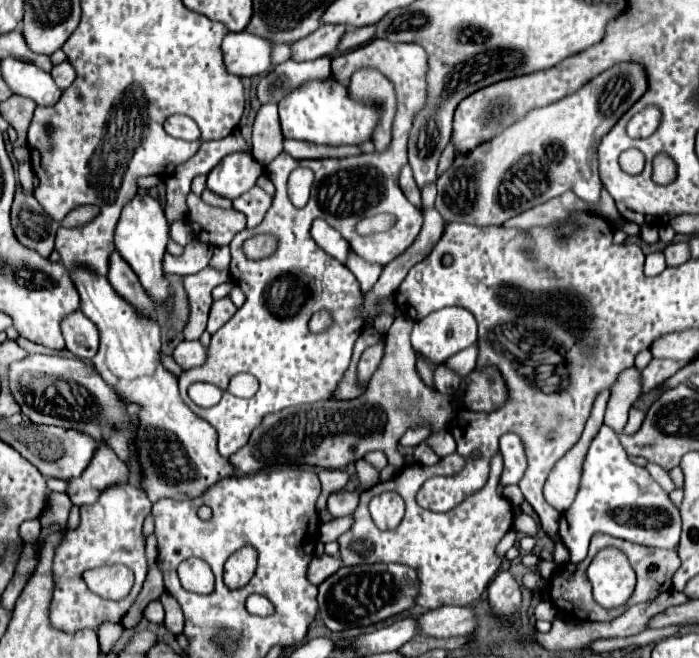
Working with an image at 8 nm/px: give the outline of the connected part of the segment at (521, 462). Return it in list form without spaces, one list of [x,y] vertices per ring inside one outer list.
[[[512,432],[504,434],[500,438],[500,452],[504,456],[504,470],[500,476],[500,484],[518,484],[524,470],[526,470],[526,456],[524,456],[524,446],[520,438]]]

